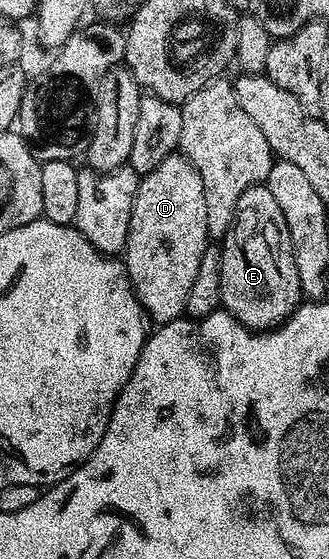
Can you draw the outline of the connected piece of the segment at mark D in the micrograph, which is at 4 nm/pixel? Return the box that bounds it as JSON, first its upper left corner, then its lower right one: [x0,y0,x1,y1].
[123,154,210,326]

